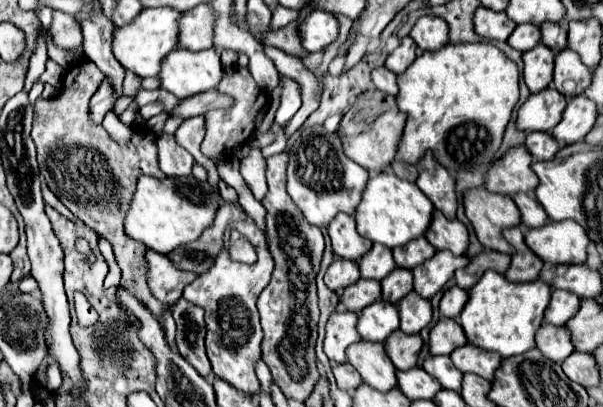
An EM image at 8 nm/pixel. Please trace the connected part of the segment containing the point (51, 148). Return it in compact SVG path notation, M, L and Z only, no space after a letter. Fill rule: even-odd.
M84 61L64 75L64 89L58 97L36 101L32 139L38 149L40 175L46 179L50 191L82 223L110 241L122 269L122 285L136 297L144 299L148 309L160 319L166 305L160 305L160 301L152 297L144 281L146 247L138 241L130 241L122 229L132 189L136 189L136 179L140 175L152 175L158 179L166 177L158 167L156 135L152 131L134 131L132 143L122 147L108 137L104 127L92 127L88 117L88 101L98 89L98 79L102 79L100 69L92 61Z

